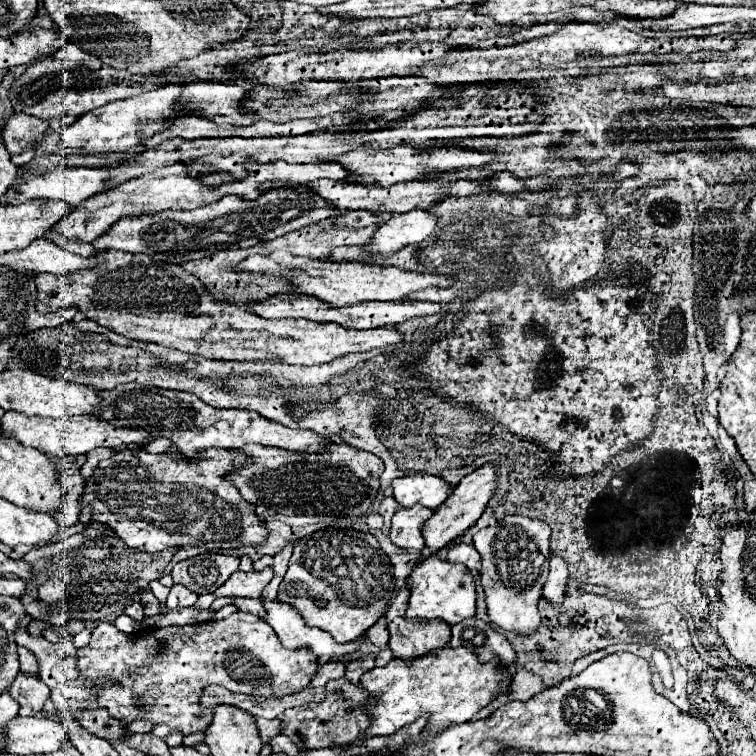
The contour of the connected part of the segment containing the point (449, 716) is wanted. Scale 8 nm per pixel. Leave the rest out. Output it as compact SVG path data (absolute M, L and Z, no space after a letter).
M444 647L408 663L404 659L392 659L386 667L374 667L362 675L360 685L372 695L378 695L366 707L366 711L372 715L372 725L360 739L392 735L398 729L414 723L424 713L430 713L430 725L422 735L430 735L434 731L444 731L452 723L470 721L496 697L510 691L512 675L510 669L500 663L500 659L482 663L466 647Z

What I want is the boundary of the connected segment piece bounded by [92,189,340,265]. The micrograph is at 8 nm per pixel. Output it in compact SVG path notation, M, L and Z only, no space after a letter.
M272 189L260 195L260 199L244 201L236 195L222 197L216 203L192 209L192 211L160 211L152 215L134 215L118 219L100 239L92 245L96 251L118 249L128 253L146 253L158 257L164 263L186 263L202 259L220 249L244 249L262 241L276 239L288 231L296 231L304 225L318 223L340 212L318 195L298 195L292 189Z

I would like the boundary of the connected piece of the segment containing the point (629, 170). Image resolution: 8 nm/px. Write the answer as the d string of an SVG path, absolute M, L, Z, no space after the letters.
M628 161L618 163L618 171L614 173L614 177L616 177L616 179L632 177L632 175L638 175L638 165L636 165L636 163L628 163Z

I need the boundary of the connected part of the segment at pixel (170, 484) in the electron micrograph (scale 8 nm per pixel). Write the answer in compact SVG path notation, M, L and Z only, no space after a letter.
M124 449L110 459L98 463L86 485L84 503L92 507L92 521L108 525L118 535L118 539L138 551L152 553L166 547L206 547L208 551L220 553L244 545L258 545L264 543L268 531L264 523L256 517L254 507L244 501L236 487L224 477L230 467L244 465L244 461L244 453L228 449L206 449L200 451L200 455L194 459L180 455L152 455L144 449Z

